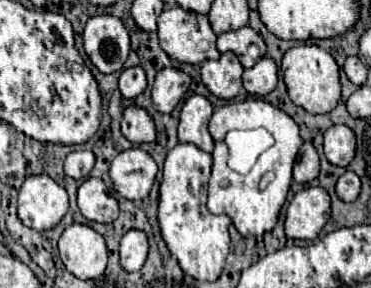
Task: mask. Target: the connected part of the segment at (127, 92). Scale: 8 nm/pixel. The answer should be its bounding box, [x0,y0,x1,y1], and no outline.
[119,66,147,98]

